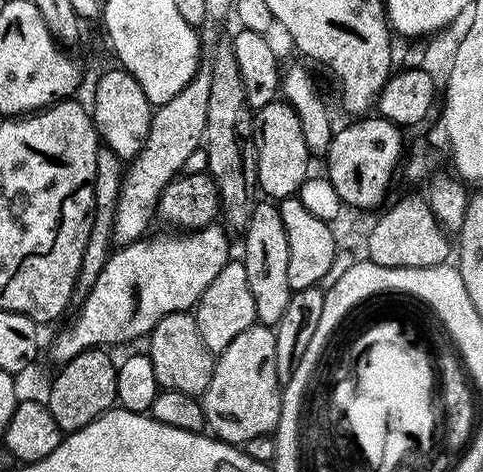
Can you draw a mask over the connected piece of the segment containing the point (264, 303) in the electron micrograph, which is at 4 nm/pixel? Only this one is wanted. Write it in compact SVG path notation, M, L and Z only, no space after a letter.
M270 201L263 202L257 202L253 206L251 219L242 232L242 262L246 269L246 281L250 281L250 297L254 297L257 320L274 325L282 321L282 313L286 313L286 305L290 305L293 293L288 281L290 245L286 242L286 225L282 225L279 206Z

